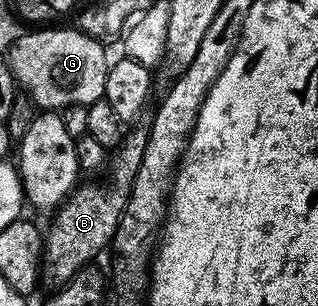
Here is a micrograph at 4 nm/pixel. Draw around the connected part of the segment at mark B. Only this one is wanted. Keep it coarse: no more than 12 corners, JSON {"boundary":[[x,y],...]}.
{"boundary":[[150,123],[124,135],[112,184],[83,182],[43,237],[58,290],[106,249],[145,155]]}

